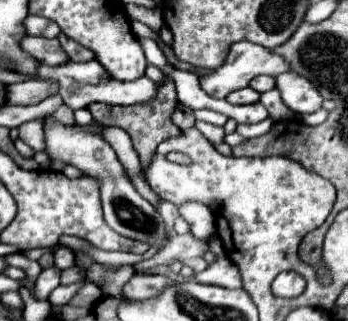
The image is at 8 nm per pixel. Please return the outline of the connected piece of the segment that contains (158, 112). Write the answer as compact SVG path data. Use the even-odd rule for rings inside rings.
M165 74L165 82L163 84L157 84L157 96L149 102L143 102L143 104L133 104L133 106L109 106L109 104L89 104L87 108L91 110L93 114L93 120L97 124L103 124L103 126L117 126L117 128L123 128L131 140L133 140L133 148L137 150L139 154L139 160L141 160L141 170L147 170L147 166L151 164L153 160L153 154L157 150L157 146L167 140L169 136L177 136L181 130L173 124L171 116L175 112L175 106L177 106L177 94L175 94L175 84L173 80Z

